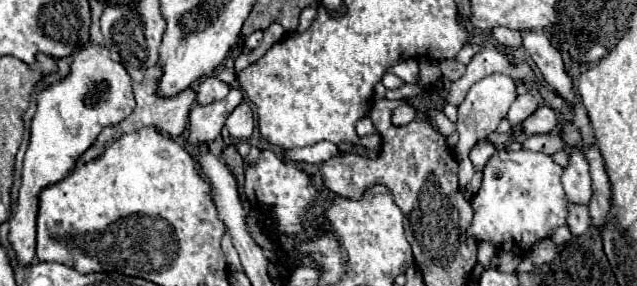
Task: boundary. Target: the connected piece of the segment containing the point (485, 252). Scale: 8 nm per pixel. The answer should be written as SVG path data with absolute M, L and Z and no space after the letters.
M481 240L481 242L477 244L477 252L479 252L479 262L481 262L485 268L489 268L489 262L491 262L491 258L493 258L493 254L495 254L493 244L485 244L485 240Z

